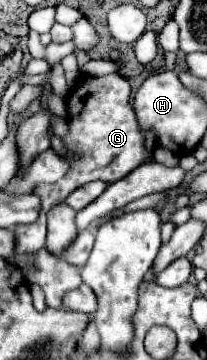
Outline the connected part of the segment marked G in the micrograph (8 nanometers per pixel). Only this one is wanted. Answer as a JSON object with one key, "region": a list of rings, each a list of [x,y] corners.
{"region":[[[81,76],[77,88],[69,94],[69,132],[63,138],[67,148],[81,154],[81,160],[69,160],[69,172],[63,180],[35,188],[35,194],[43,202],[41,216],[47,214],[53,206],[65,202],[67,194],[79,186],[93,180],[103,180],[107,184],[117,182],[149,158],[149,152],[143,148],[143,134],[129,100],[131,86],[123,76]]]}

